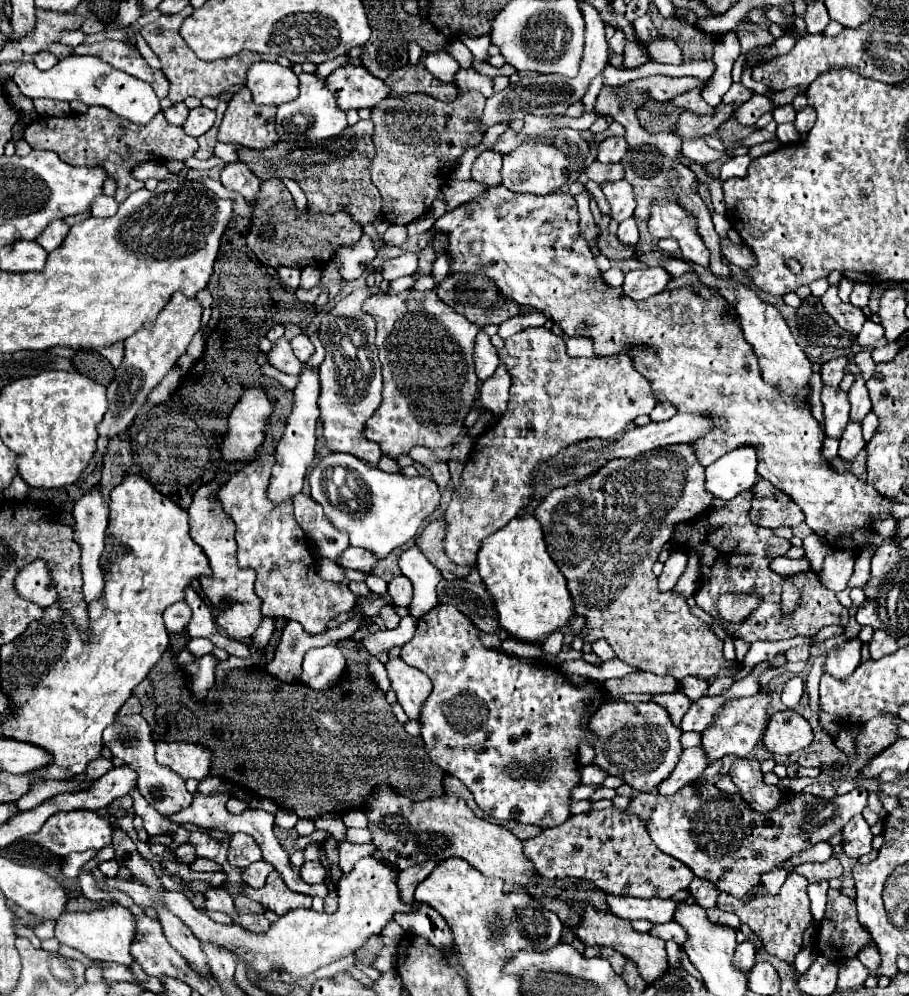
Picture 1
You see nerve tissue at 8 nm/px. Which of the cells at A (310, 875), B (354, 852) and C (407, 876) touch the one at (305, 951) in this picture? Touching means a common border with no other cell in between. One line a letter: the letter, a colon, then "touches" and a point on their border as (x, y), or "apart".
A: apart
B: touches (357, 862)
C: touches (398, 891)

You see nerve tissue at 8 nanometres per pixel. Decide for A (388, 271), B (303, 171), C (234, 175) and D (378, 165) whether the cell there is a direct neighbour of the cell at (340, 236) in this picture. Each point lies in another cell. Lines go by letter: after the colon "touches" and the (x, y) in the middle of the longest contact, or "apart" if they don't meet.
A: apart
B: touches (338, 211)
C: touches (257, 194)
D: apart

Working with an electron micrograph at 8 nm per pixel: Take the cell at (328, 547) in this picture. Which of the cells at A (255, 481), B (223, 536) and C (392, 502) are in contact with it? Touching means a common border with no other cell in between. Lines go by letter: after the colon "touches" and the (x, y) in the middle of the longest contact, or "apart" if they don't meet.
A: touches (298, 523)
B: apart
C: touches (330, 519)

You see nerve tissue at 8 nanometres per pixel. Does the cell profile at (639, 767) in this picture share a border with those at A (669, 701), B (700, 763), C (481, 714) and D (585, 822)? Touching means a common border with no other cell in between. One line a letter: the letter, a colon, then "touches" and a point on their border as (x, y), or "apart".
A: touches (667, 711)
B: touches (671, 770)
C: touches (592, 733)
D: apart

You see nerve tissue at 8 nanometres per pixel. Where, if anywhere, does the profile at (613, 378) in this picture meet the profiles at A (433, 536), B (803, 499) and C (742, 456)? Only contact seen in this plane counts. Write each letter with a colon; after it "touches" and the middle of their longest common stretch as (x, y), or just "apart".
A: touches (443, 542)
B: touches (635, 369)
C: apart

